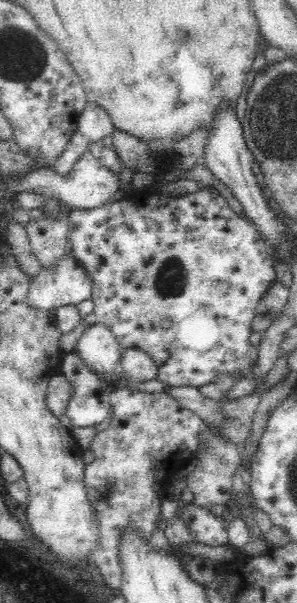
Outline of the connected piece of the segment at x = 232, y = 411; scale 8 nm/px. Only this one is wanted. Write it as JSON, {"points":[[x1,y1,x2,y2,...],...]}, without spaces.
{"points":[[175,386,167,390,167,393,176,399,182,407,188,408,204,423,204,427,209,429,220,429,225,438,232,440,236,447,242,450,246,446,246,440,252,434,252,420,256,414,256,408,260,402,261,394,254,392,248,396,234,399,233,402,216,402,200,394,199,387,195,386]]}

